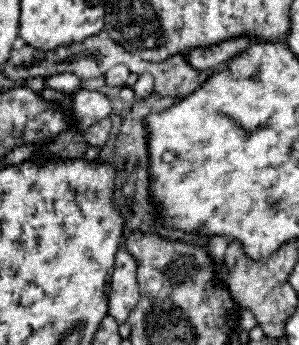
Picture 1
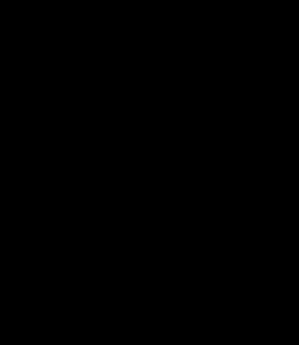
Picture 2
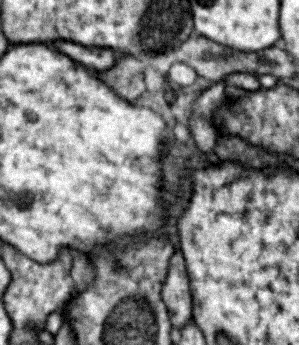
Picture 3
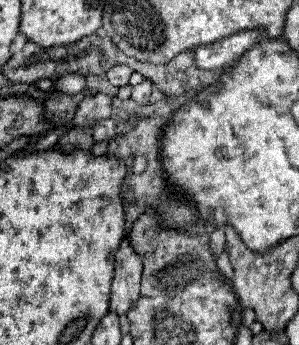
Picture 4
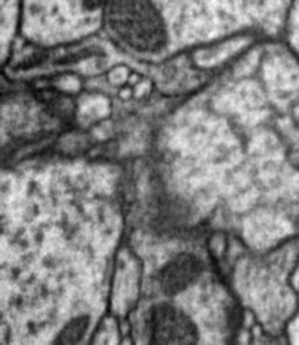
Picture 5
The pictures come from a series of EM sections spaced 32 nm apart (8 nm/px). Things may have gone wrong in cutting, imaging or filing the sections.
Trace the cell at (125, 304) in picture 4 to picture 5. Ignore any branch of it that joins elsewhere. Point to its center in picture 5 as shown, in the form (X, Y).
(126, 282)

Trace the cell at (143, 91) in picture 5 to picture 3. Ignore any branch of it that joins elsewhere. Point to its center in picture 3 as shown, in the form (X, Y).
(154, 81)

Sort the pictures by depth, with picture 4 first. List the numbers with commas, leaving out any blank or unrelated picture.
4, 5, 1, 3

